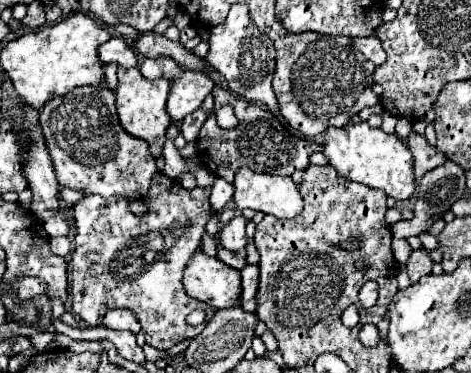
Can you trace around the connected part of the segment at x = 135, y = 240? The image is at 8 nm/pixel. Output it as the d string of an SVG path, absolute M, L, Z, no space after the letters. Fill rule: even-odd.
M157 172L151 180L151 188L143 200L137 200L147 206L147 212L137 216L129 210L131 200L123 200L121 196L111 196L111 198L101 198L101 196L83 196L75 204L69 206L71 216L73 216L73 242L75 248L71 252L71 306L73 314L77 314L87 326L99 326L105 312L111 308L127 308L131 310L139 324L141 330L147 338L149 346L155 346L159 350L169 350L181 340L193 340L197 334L203 332L211 316L215 316L217 308L211 308L205 302L199 302L191 296L187 296L183 288L183 272L187 268L187 262L199 250L201 238L205 232L205 226L209 218L215 214L213 206L209 202L211 188L195 188L195 190L185 190L179 180L165 176L163 172ZM195 308L205 310L207 318L199 326L189 326L185 322L187 314Z

